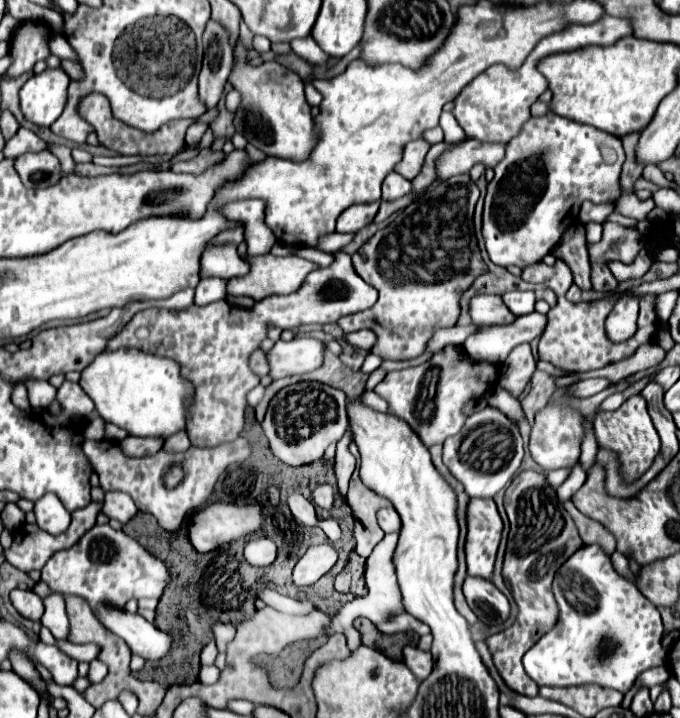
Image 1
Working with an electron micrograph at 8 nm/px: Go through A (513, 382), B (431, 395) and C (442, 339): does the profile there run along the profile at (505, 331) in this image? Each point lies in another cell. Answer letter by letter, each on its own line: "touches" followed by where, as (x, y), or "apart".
A: touches (511, 350)
B: touches (484, 362)
C: touches (470, 335)

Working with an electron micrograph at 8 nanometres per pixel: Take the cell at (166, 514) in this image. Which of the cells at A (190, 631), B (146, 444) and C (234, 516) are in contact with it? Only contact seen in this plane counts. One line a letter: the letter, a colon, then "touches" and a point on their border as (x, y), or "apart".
A: touches (165, 528)
B: touches (136, 456)
C: touches (195, 510)

